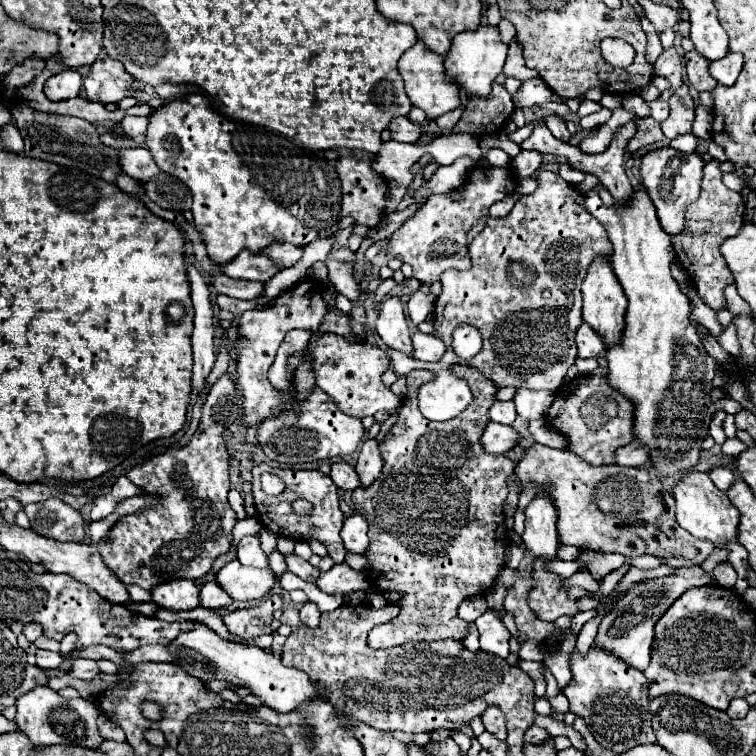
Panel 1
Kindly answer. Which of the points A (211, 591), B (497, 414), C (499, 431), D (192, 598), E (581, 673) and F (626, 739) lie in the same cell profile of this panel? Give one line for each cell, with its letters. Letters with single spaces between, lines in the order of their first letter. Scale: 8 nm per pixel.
A
B
C
D
E F

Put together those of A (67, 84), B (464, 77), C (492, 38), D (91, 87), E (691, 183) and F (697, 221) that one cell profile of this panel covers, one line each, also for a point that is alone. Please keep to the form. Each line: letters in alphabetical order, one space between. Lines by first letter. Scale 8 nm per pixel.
A
B C
D
E
F

